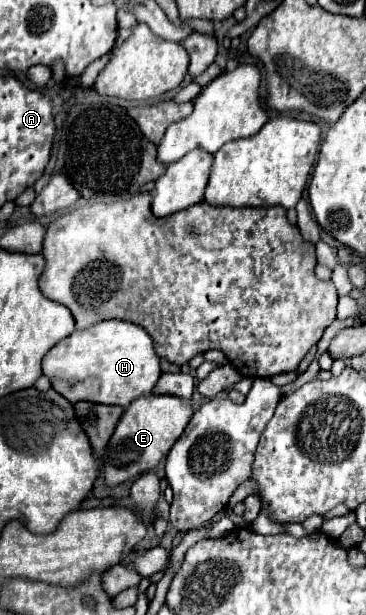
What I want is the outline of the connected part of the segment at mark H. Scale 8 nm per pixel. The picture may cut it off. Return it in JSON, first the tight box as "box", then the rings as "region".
{"box":[43,321,161,407],"region":[[[101,321],[87,329],[75,329],[69,337],[59,341],[43,357],[43,375],[49,377],[51,387],[69,403],[91,401],[105,405],[129,407],[137,397],[149,395],[161,375],[159,357],[153,349],[151,337],[135,323]]]}

